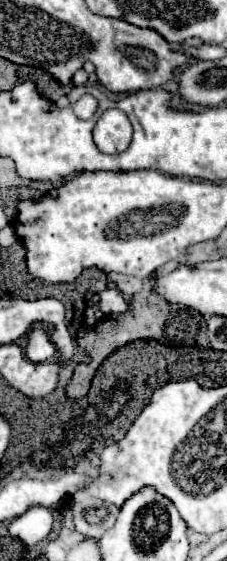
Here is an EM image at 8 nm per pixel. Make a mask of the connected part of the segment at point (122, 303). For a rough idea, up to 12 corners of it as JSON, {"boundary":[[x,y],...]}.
{"boundary":[[105,288],[99,310],[131,314],[127,296],[119,288]]}

